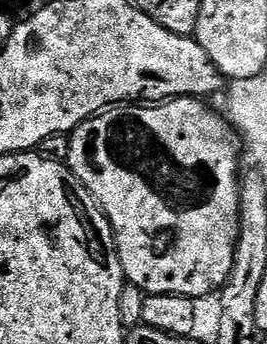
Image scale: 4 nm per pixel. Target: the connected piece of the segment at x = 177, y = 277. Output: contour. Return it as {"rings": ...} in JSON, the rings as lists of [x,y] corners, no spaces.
{"rings":[[[187,96],[169,98],[155,104],[117,104],[109,109],[101,110],[93,118],[87,118],[78,129],[72,131],[68,138],[66,165],[72,175],[91,192],[92,197],[100,206],[100,211],[108,217],[108,222],[112,226],[112,234],[116,237],[116,251],[124,269],[125,279],[139,290],[143,290],[145,295],[177,294],[180,297],[200,300],[207,294],[215,295],[230,276],[230,268],[234,268],[236,237],[240,227],[241,184],[238,174],[236,178],[236,142],[232,139],[233,131],[229,123],[221,115],[220,119],[207,106],[208,104],[207,101]]]}

